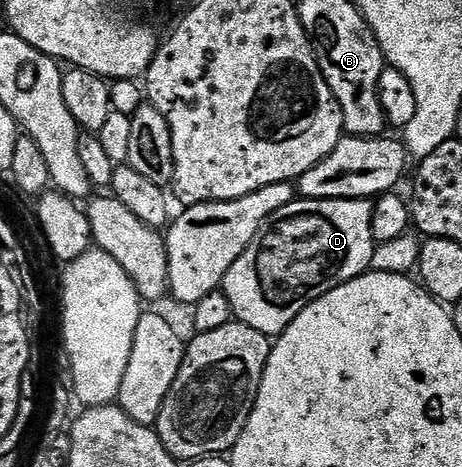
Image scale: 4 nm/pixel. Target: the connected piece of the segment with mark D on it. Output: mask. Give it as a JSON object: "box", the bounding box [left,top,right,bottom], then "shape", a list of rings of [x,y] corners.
{"box":[221,199,377,339],"shape":[[[296,199],[278,209],[225,275],[221,291],[229,299],[232,314],[274,339],[309,303],[368,272],[377,244],[372,208],[367,199]]]}

